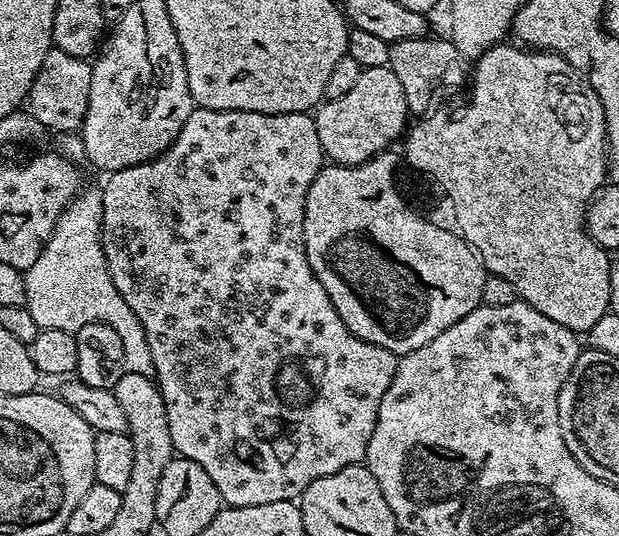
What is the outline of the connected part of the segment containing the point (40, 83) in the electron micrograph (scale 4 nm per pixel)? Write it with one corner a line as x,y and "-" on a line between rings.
51,48
40,64
40,72
32,80
28,113
42,125
43,131
55,130
58,136
81,131
82,121
88,112
88,91
92,88
92,65
85,58
68,56

